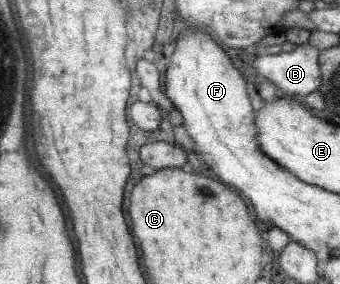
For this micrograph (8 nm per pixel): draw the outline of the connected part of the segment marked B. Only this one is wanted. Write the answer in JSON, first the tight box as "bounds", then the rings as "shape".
{"bounds":[253,43,322,99],"shape":[[[310,43],[300,44],[290,52],[261,52],[253,65],[256,73],[269,79],[278,89],[278,96],[304,99],[322,83],[319,55],[321,49]]]}

